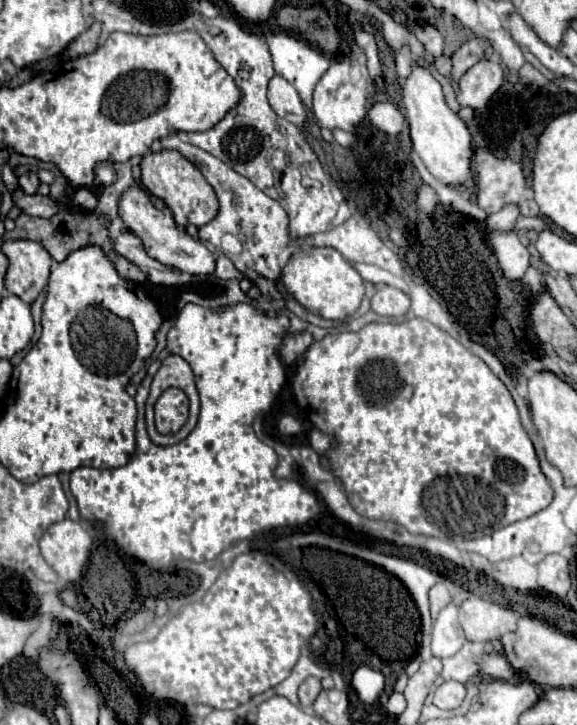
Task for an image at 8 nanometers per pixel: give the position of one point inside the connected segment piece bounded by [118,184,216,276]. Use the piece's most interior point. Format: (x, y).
(165, 241)

